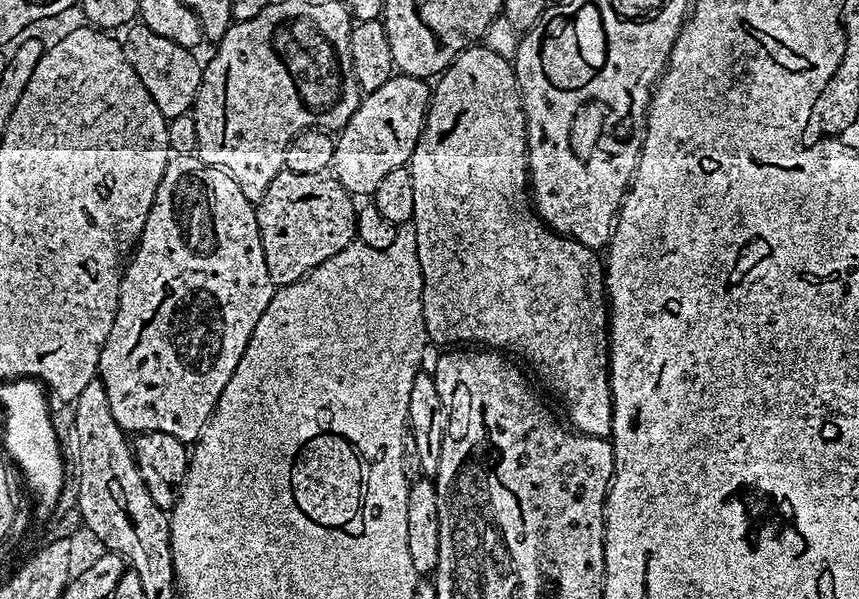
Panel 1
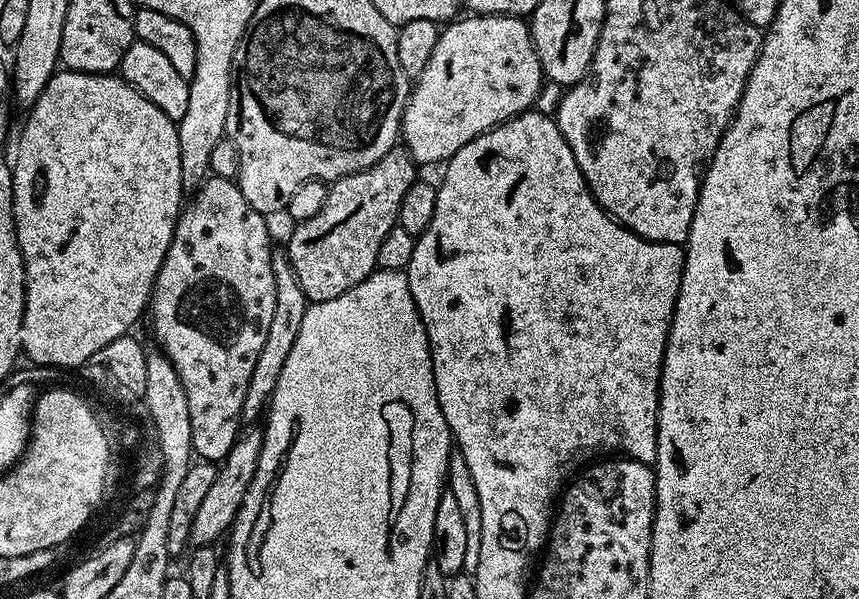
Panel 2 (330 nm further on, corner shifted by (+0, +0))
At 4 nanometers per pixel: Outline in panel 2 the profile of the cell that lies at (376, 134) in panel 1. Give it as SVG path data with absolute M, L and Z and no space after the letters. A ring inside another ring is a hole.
M468 14L465 17L465 20L460 20L461 18L453 19L447 26L440 28L440 37L438 42L434 42L434 50L430 53L430 60L426 62L426 68L422 70L422 74L415 77L408 93L408 104L404 107L404 116L400 120L400 136L402 137L403 147L408 149L412 159L420 166L436 164L439 160L440 163L448 161L458 150L462 150L462 146L466 146L466 142L478 138L484 132L489 132L495 124L501 124L504 120L509 120L529 111L539 101L540 90L546 84L545 74L538 62L538 54L534 50L531 27L521 17L481 16L479 14Z

